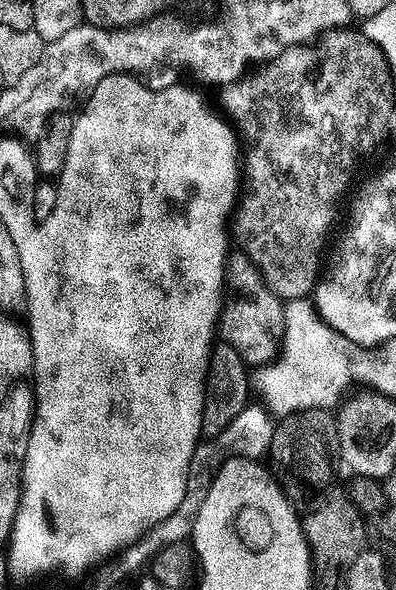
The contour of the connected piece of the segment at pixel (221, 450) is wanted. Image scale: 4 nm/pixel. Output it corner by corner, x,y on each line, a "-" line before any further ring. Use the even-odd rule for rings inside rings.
249,403
215,437
208,437
200,440
193,451
193,459
189,459
189,475
187,476
187,486
185,496
181,498
181,503
173,510
173,515
169,519
161,519
161,523
154,525
149,534
152,550
158,551
169,547
169,543
181,543
187,541
193,531
193,523
197,519
197,511
201,511
201,503
205,503
205,495
209,495
209,487
213,483
215,473
231,457
250,457
252,459
263,459
268,456
273,439
273,431
276,422
272,416
260,404

